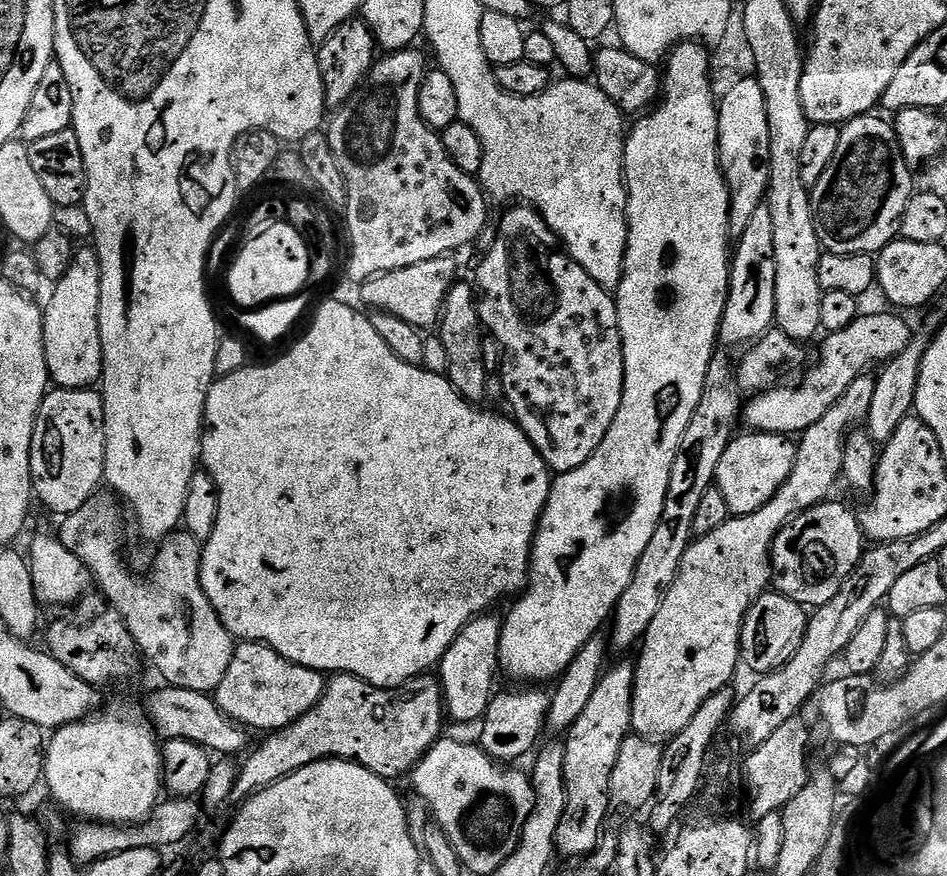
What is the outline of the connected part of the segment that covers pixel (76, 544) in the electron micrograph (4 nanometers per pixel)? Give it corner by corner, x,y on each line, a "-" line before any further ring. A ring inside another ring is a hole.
111,491
95,492
74,514
63,517
59,521
58,538
70,554
74,554
83,564
87,564
91,579
100,583
99,591
106,597
107,603
116,609
124,620
128,635
136,643
137,649
145,661
148,660
160,671
165,685
186,690
198,690
209,694
215,693
222,682
226,669
234,658
238,647
237,641
222,626
220,615
210,606
200,581
201,541
190,533
177,530
159,541
156,557
152,560
152,569
148,572
148,580
139,580
128,573
124,565
124,556
120,553
120,543
124,540
124,520
120,517
121,505

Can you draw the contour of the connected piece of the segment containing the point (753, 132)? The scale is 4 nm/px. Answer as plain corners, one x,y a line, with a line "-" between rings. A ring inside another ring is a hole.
751,78
718,100
718,138
720,139
720,168
730,190
728,226
733,237
746,230
746,222
760,204
765,203
770,182
770,126
766,122
766,98
762,86

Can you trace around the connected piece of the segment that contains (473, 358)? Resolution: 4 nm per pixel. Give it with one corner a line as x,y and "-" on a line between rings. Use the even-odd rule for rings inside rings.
457,282
446,294
438,321
438,335
442,346
446,346
446,359
450,361
447,378
454,390
458,390
458,394
462,394
465,400
480,402
488,392
488,364
484,361
486,329
480,322
476,289
471,283

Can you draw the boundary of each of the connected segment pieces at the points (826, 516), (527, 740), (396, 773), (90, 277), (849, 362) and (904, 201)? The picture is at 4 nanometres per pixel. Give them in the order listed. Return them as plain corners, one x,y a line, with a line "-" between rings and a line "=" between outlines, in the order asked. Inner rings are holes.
832,503
816,504
810,510
798,514
774,538
772,543
770,563
775,591
812,610
830,602
834,594
842,591
846,578
850,578
850,574
858,566
860,557
866,551
866,537
864,529
860,526
859,515
855,511
852,513
844,504
=
524,686
521,692
504,692
493,695
484,712
484,718
479,725
480,737
478,743
491,760
501,762
520,762
528,751
541,743
540,731
543,733
548,718
549,693
539,692
539,687
-
501,695
501,696
500,696
-
533,747
533,748
532,748
-
532,748
532,749
531,749
=
333,675
325,683
322,698
309,712
302,714
302,718
290,726
267,733
264,741
256,749
251,749
252,756
243,757
244,765
239,765
231,803
239,806
249,796
268,788
291,772
305,768
315,760
329,758
353,761
383,780
396,782
399,776
407,777
418,761
441,739
444,720
444,691
435,675
415,676
397,688
376,688
365,680
-
352,695
356,697
351,704
348,696
-
327,708
328,713
320,716
-
328,732
344,732
345,740
327,740
=
84,246
77,251
70,264
70,270
61,280
55,281
52,297
48,305
43,305
44,313
44,349
46,350
46,366
49,381
56,388
92,388
101,383
104,375
104,359
102,358
102,338
98,326
100,299
102,298
102,270
98,262
95,247
=
887,311
872,312
869,316
861,314
854,322
850,322
850,326
846,326
846,330
827,333
823,337
824,345
820,348
816,368
809,367
803,373
804,381
797,388
777,386
768,392
753,395
749,399
752,401
743,405
743,423
748,423
747,427
754,432
769,432
789,438
814,426
814,422
818,422
822,414
826,414
826,410
830,410
830,406
834,406
834,402
838,402
838,398
846,394
850,382
877,366
887,364
895,356
902,354
902,350
906,350
906,346
912,341
914,329
900,317
903,315
=
876,114
856,116
852,120
847,121
840,129
838,150
834,154
833,160
830,161
830,166
826,166
826,174
822,174
822,178
818,178
818,182
811,185
810,188
814,226
820,239
821,249
826,252
833,252
834,254
878,254
890,241
897,239
900,230
900,219
910,202
910,198
914,194
914,187
912,188
912,172
914,172
913,165
909,164
907,158
904,156
902,146
899,144
899,136
896,133
895,127
889,121
887,124
886,121
879,120

